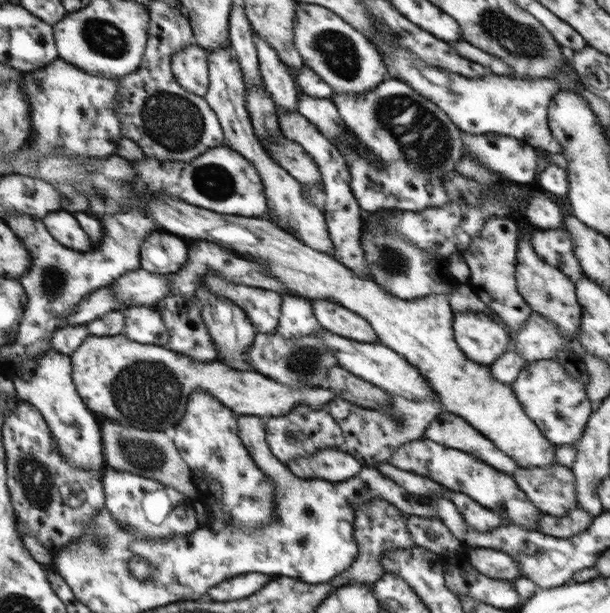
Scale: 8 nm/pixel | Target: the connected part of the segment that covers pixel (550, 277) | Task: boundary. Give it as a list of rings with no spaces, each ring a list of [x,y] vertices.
[[[530,233],[518,237],[516,263],[516,285],[521,297],[526,299],[532,312],[543,316],[555,324],[565,336],[571,340],[577,339],[577,332],[581,328],[581,305],[577,303],[575,282],[571,281],[560,269],[549,265],[541,259],[530,244]]]

